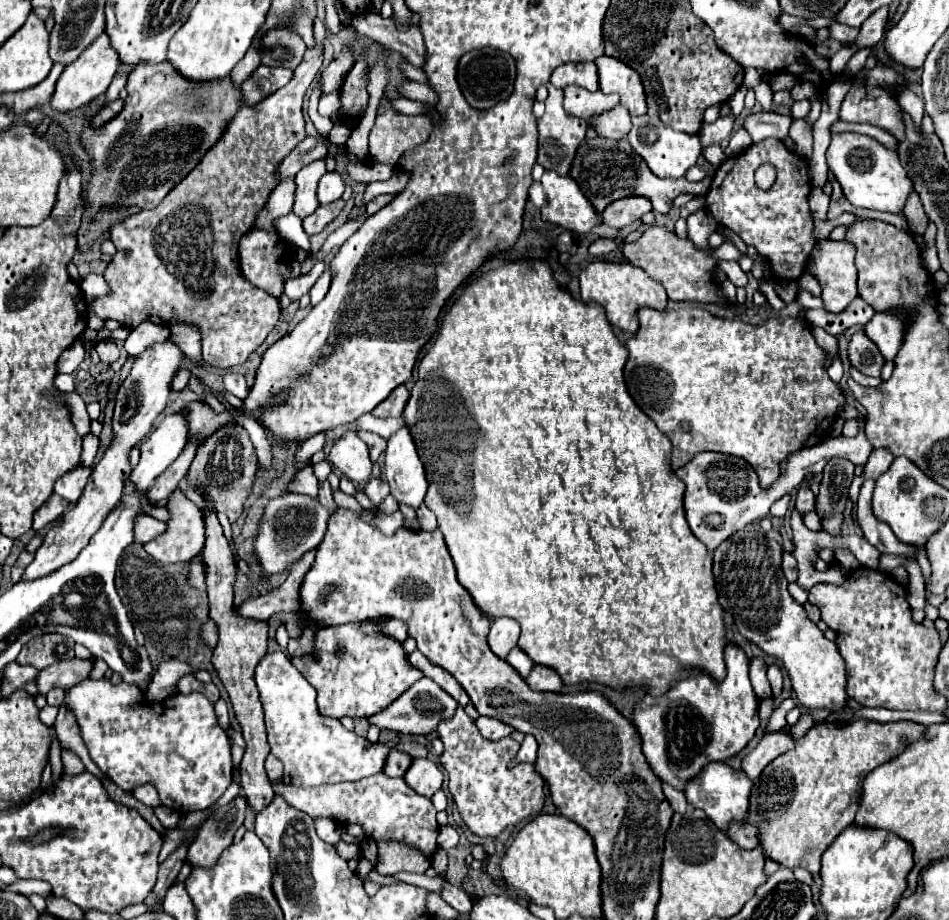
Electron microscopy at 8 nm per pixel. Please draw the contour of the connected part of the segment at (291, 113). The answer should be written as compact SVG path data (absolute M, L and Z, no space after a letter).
M318 17L314 19L314 35L318 45L306 51L302 63L294 69L294 79L286 87L252 107L240 107L240 111L226 125L220 141L208 149L196 169L192 169L156 209L140 211L138 215L132 215L110 229L110 239L118 253L104 271L104 279L112 293L98 297L90 307L90 313L96 313L104 321L116 319L128 329L134 329L144 321L156 325L196 325L202 337L204 363L220 369L242 365L248 355L262 345L266 335L278 323L280 307L278 299L244 279L238 263L238 241L254 227L258 211L266 205L270 193L278 185L276 173L280 159L284 159L306 137L302 97L322 65L322 41L326 37L326 25Z

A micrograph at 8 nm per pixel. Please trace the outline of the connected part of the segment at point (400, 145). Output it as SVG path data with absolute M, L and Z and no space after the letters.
M386 99L380 101L374 129L370 131L370 157L376 163L396 165L400 155L428 139L432 123L426 115L400 115L390 109Z

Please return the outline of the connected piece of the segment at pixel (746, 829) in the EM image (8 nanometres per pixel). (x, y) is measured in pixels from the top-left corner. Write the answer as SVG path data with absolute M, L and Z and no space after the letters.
M732 825L730 827L730 837L744 849L756 849L760 847L758 839L758 829L754 825Z

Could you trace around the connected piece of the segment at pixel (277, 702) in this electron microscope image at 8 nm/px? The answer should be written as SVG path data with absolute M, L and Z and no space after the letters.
M268 653L258 663L254 681L266 715L266 731L272 753L284 763L284 783L297 787L358 781L382 771L388 747L372 745L364 737L342 727L338 719L322 717L316 707L314 687L302 679L300 671L290 663L288 655Z

